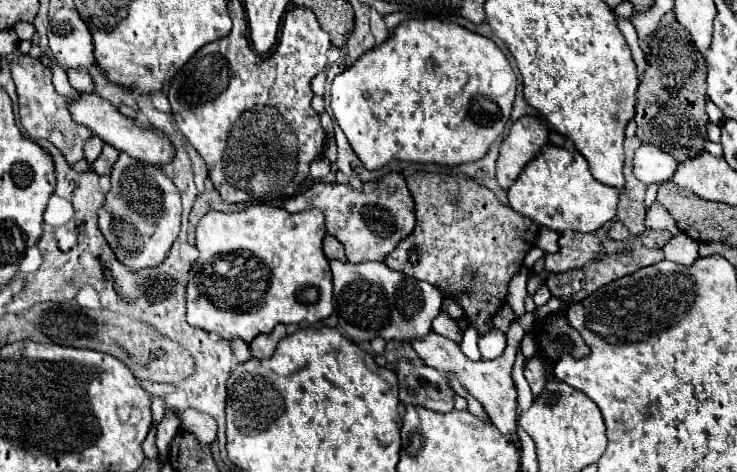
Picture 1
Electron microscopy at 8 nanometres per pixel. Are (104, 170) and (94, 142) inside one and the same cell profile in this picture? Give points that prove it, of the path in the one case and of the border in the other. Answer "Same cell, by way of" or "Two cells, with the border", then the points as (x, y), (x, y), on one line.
Two cells, with the border (91, 164), (102, 153), (103, 143)

